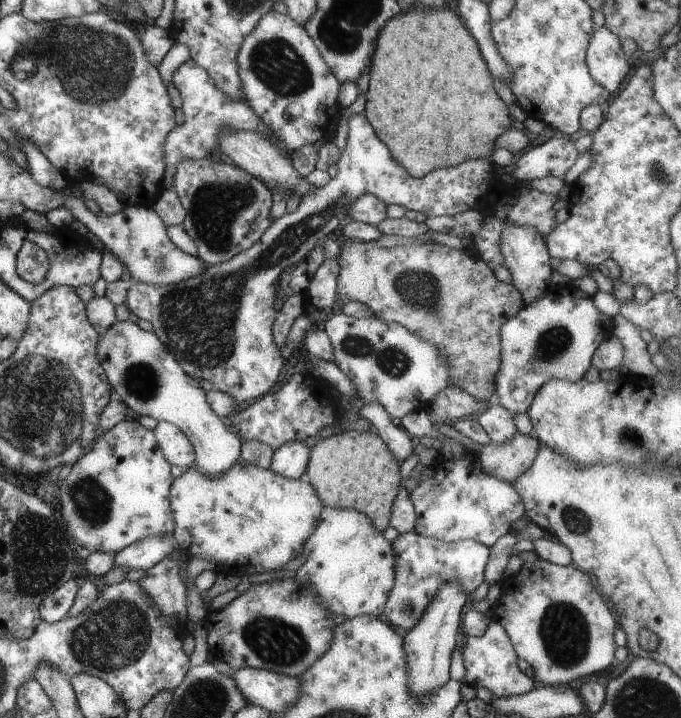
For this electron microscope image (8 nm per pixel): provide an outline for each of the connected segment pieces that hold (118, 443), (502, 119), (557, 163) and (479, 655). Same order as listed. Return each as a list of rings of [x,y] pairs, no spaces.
[[[123,419],[109,430],[103,432],[100,436],[95,438],[91,443],[89,449],[87,449],[79,459],[77,459],[70,468],[70,472],[67,477],[61,481],[59,484],[59,497],[61,504],[61,516],[63,518],[63,523],[66,526],[66,534],[74,543],[75,546],[82,546],[87,548],[90,553],[92,552],[102,552],[109,554],[115,554],[120,550],[123,550],[125,546],[141,540],[141,538],[147,538],[147,536],[169,536],[173,535],[174,529],[174,518],[171,514],[170,498],[169,498],[169,488],[172,482],[171,474],[169,473],[170,464],[165,460],[162,455],[161,448],[158,447],[157,441],[155,440],[152,430],[145,429],[138,421]]]
[[[452,6],[431,7],[427,12],[415,8],[399,12],[379,31],[368,66],[369,81],[362,112],[369,124],[373,124],[375,136],[391,150],[393,160],[413,178],[441,166],[455,166],[473,156],[489,156],[493,140],[510,128],[507,106],[495,94],[477,44],[455,13]]]
[[[555,134],[547,142],[529,148],[514,159],[516,163],[510,175],[516,182],[542,179],[548,176],[562,177],[571,165],[578,152],[573,141],[567,136]]]
[[[495,620],[488,621],[487,630],[482,632],[481,636],[466,637],[465,646],[461,652],[464,666],[462,682],[474,689],[479,686],[486,687],[491,690],[492,699],[501,696],[519,696],[537,686],[532,678],[523,675],[517,668],[517,656],[509,642],[509,637]]]

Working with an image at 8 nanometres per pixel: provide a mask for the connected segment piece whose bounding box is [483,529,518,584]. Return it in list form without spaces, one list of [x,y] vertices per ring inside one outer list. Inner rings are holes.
[[[509,529],[489,547],[489,558],[483,573],[483,578],[487,584],[497,583],[506,568],[513,565],[510,561],[511,548],[513,548],[517,539],[515,530],[511,532]]]

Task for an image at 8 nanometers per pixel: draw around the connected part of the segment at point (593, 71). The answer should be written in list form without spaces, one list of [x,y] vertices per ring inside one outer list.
[[[604,26],[594,29],[585,51],[585,64],[591,78],[609,95],[620,88],[629,72],[628,61],[617,36]]]

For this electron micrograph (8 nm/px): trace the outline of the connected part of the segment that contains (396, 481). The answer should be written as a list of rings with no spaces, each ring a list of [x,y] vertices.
[[[372,429],[335,431],[309,448],[303,479],[313,486],[323,506],[364,514],[378,531],[389,526],[390,508],[400,489],[399,463]]]

